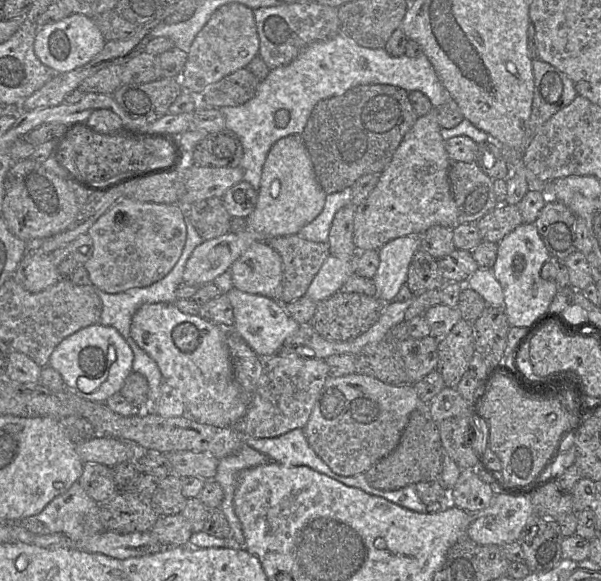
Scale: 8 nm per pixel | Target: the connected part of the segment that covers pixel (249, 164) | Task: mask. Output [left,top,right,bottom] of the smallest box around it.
[218,34,452,191]

